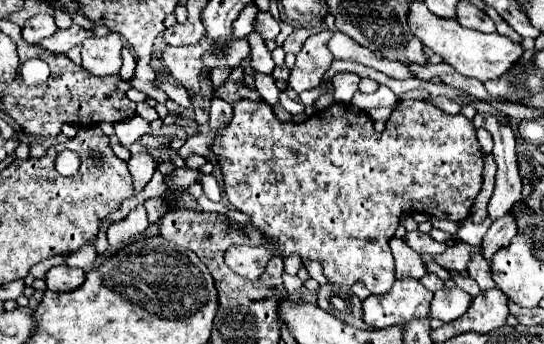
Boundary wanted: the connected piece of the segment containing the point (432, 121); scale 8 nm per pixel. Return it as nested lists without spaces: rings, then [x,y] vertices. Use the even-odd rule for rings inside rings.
[[[238,100],[232,104],[234,106],[234,116],[230,120],[228,126],[220,128],[216,132],[216,140],[214,140],[214,154],[218,158],[218,166],[222,170],[222,176],[224,176],[224,194],[228,198],[228,202],[248,214],[252,220],[254,226],[258,226],[260,230],[266,230],[266,234],[270,234],[270,240],[278,242],[278,250],[282,250],[282,256],[286,258],[288,254],[292,252],[298,252],[302,258],[310,258],[310,260],[316,260],[322,264],[322,270],[324,270],[324,276],[330,280],[330,282],[336,282],[336,284],[346,284],[346,286],[352,286],[356,282],[362,282],[372,294],[386,294],[392,284],[394,284],[394,258],[390,254],[390,248],[388,248],[388,238],[394,236],[394,230],[398,228],[400,224],[400,216],[404,212],[408,214],[416,214],[416,212],[424,212],[428,216],[436,216],[436,218],[448,218],[448,220],[466,220],[468,214],[470,214],[470,208],[474,204],[474,198],[476,194],[480,192],[482,188],[482,168],[484,168],[484,154],[482,154],[482,148],[476,140],[476,128],[472,124],[472,120],[464,118],[462,114],[446,114],[444,110],[436,108],[434,104],[430,102],[420,102],[420,100],[400,100],[396,104],[396,108],[392,110],[392,116],[388,118],[386,122],[386,130],[382,134],[378,134],[372,126],[372,120],[370,116],[352,106],[352,104],[342,104],[342,102],[334,102],[332,106],[328,106],[326,110],[322,112],[316,112],[314,116],[310,116],[308,120],[300,122],[300,124],[294,124],[294,122],[280,122],[272,110],[270,104],[266,104],[264,100],[262,102],[254,102],[254,100]]]

